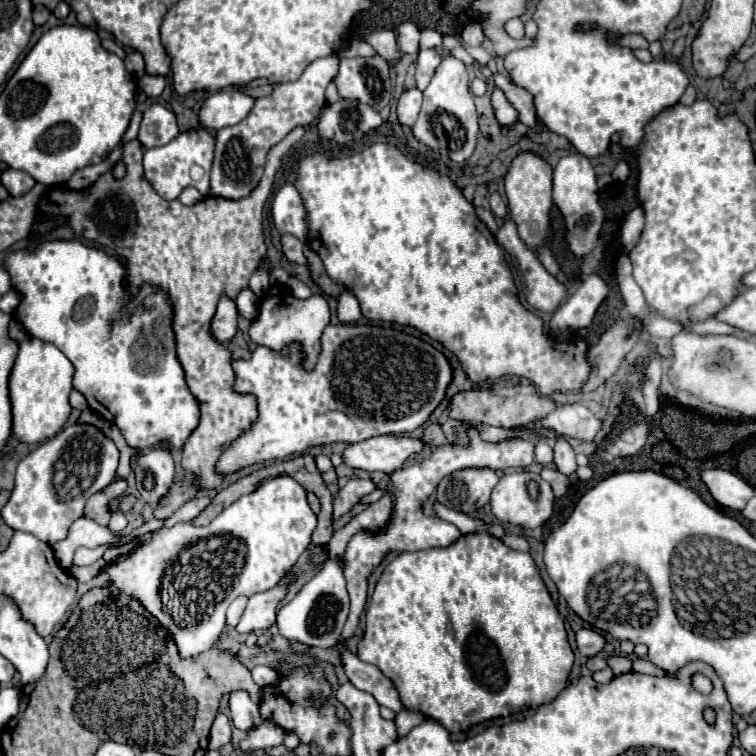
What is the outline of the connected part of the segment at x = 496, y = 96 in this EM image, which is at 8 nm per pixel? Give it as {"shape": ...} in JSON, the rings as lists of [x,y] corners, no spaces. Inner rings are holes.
{"shape":[[[495,89],[491,95],[491,103],[495,107],[495,117],[499,119],[501,125],[511,125],[517,119],[517,111],[507,103],[505,95],[501,93],[501,89]]]}

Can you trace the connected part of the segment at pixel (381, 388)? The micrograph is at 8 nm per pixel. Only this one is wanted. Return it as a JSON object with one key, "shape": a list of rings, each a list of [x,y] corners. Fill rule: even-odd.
{"shape":[[[329,325],[321,337],[321,355],[311,373],[299,367],[299,357],[301,353],[297,351],[297,345],[289,345],[283,353],[275,353],[267,347],[257,347],[249,361],[233,361],[237,375],[235,389],[241,393],[257,395],[259,419],[231,445],[229,451],[221,455],[217,463],[219,473],[229,475],[241,467],[269,459],[283,459],[293,453],[305,453],[317,445],[357,443],[377,435],[399,435],[415,431],[439,405],[447,385],[451,383],[449,361],[437,349],[413,335],[377,325]]]}

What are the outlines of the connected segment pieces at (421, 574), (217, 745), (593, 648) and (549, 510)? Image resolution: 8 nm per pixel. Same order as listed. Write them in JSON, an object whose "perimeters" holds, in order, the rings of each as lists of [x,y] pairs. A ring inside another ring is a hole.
{"perimeters":[[[[473,533],[473,535],[463,535],[459,537],[453,545],[443,547],[443,549],[427,549],[427,551],[415,551],[415,553],[401,553],[397,555],[383,571],[381,579],[375,585],[375,591],[371,595],[371,601],[367,603],[365,611],[365,635],[357,645],[357,657],[365,663],[371,663],[381,669],[381,673],[393,681],[395,689],[399,691],[399,699],[405,709],[409,711],[419,711],[427,719],[433,719],[441,723],[449,733],[459,733],[467,731],[477,723],[497,719],[497,717],[507,717],[507,715],[517,715],[527,709],[537,709],[543,703],[551,703],[567,687],[569,673],[575,661],[575,653],[569,645],[567,631],[565,631],[565,621],[561,619],[537,567],[535,561],[531,559],[529,553],[519,553],[503,545],[501,539],[491,537],[487,533]]],[[[219,713],[215,717],[215,723],[211,727],[211,735],[209,735],[209,749],[221,749],[225,743],[231,741],[231,721]]],[[[579,629],[575,633],[575,641],[579,653],[585,657],[595,657],[605,647],[605,637],[595,629]]],[[[515,471],[509,475],[501,475],[501,481],[495,485],[491,493],[491,511],[501,523],[519,525],[525,529],[543,527],[543,523],[553,515],[553,491],[547,481],[543,481],[537,473],[531,471]],[[531,481],[539,487],[537,493],[531,493]]]]}

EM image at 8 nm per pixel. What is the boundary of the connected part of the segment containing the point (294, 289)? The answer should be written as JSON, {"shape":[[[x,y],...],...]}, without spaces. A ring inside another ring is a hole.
{"shape":[[[291,277],[289,279],[289,283],[287,283],[287,287],[291,289],[291,293],[295,295],[295,297],[299,297],[299,299],[305,299],[305,297],[309,297],[311,295],[311,289],[309,289],[309,285],[307,283],[303,283],[301,279],[297,279],[297,277]]]}

